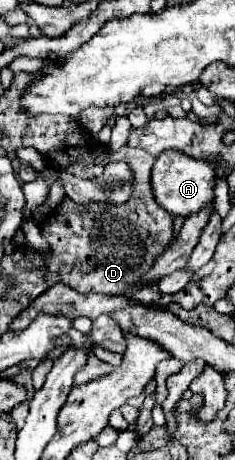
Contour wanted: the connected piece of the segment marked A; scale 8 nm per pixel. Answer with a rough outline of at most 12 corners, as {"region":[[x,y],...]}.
{"region":[[180,152],[152,166],[156,202],[190,216],[214,200],[216,168]]}

